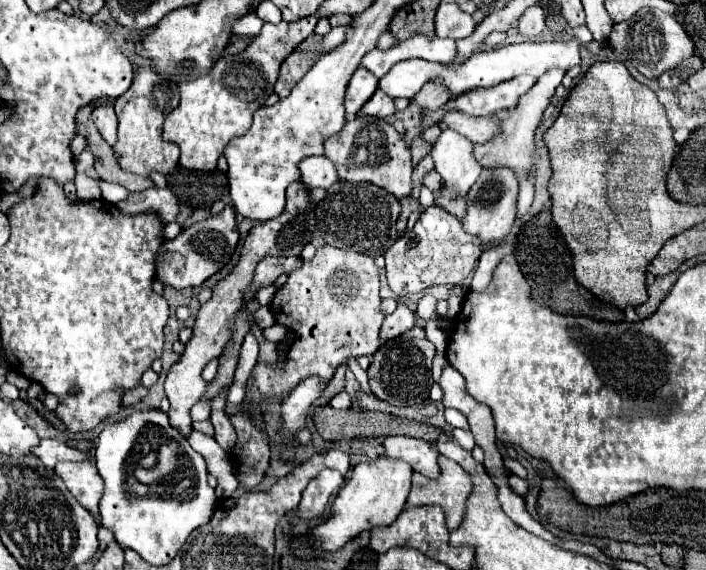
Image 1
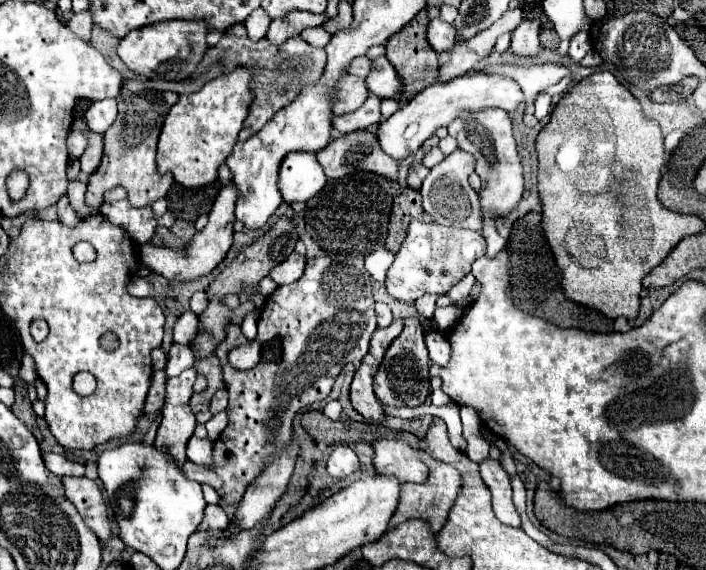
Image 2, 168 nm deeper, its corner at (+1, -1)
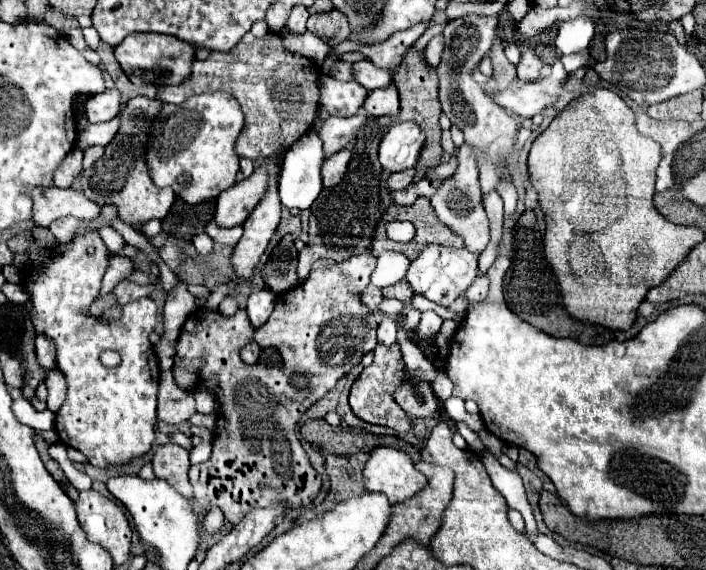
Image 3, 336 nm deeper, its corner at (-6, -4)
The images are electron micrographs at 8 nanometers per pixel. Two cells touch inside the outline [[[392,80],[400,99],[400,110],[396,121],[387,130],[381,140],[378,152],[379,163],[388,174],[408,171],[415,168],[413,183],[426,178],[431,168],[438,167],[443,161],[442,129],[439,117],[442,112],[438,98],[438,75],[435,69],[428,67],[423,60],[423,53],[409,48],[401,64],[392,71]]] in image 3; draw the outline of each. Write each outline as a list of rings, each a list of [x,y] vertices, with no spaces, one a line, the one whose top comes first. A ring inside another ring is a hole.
[[[409,48],[409,52],[404,54],[401,64],[398,64],[395,71],[392,71],[392,80],[400,99],[400,110],[398,121],[413,122],[419,124],[424,131],[425,142],[419,152],[417,163],[414,165],[416,175],[413,183],[422,181],[426,178],[426,173],[431,168],[438,167],[443,161],[444,151],[442,149],[442,129],[439,126],[439,117],[442,112],[438,98],[438,75],[435,69],[428,67],[423,60],[423,53]]]
[[[394,121],[381,140],[379,163],[388,174],[414,168],[425,142],[424,131],[413,122]]]

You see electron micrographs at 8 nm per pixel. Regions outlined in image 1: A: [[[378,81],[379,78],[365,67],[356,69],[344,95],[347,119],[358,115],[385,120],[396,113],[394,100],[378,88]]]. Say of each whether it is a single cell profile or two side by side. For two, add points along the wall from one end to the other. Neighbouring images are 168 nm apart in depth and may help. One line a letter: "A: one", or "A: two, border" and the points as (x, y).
A: two, border (377, 87), (357, 111), (357, 114)

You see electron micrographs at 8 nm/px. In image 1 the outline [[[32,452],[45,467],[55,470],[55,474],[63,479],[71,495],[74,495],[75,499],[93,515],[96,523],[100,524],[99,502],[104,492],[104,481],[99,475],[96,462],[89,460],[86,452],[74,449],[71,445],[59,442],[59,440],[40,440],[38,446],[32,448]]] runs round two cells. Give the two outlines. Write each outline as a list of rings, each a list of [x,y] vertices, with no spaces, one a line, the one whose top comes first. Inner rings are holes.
[[[40,440],[38,446],[32,448],[32,452],[49,469],[54,469],[62,461],[83,463],[89,460],[86,452],[74,449],[59,440]]]
[[[88,460],[83,463],[59,462],[54,467],[55,474],[63,479],[65,486],[71,495],[83,506],[96,523],[100,524],[99,502],[104,492],[104,481],[96,462]]]

